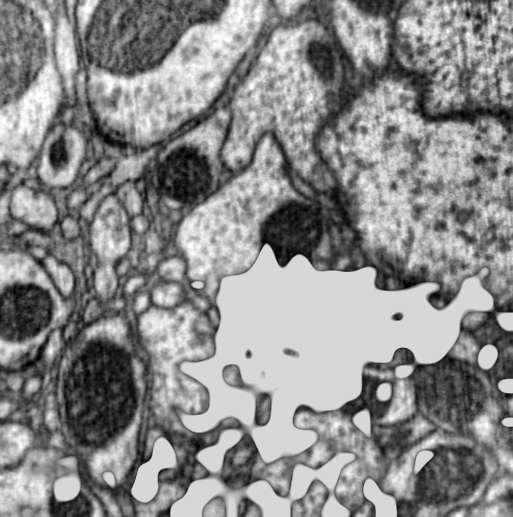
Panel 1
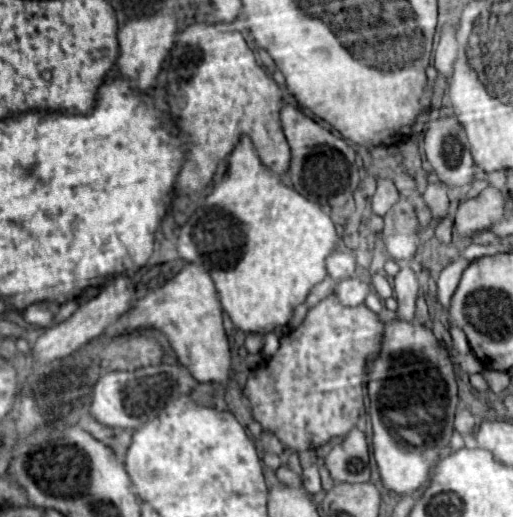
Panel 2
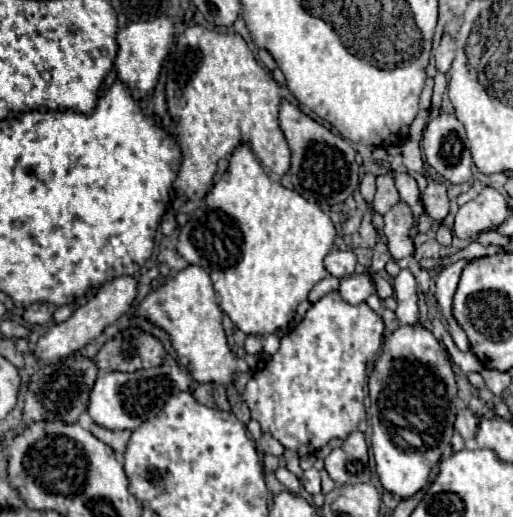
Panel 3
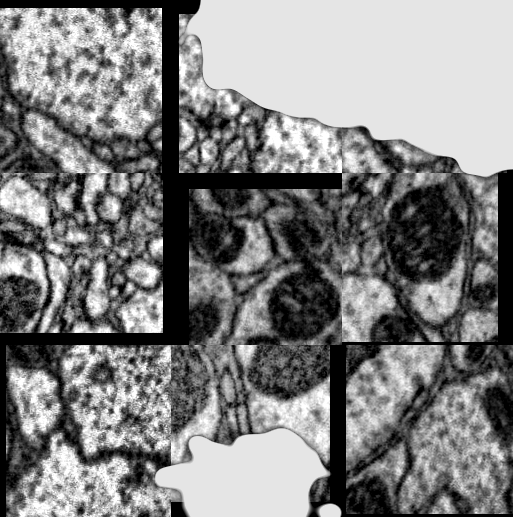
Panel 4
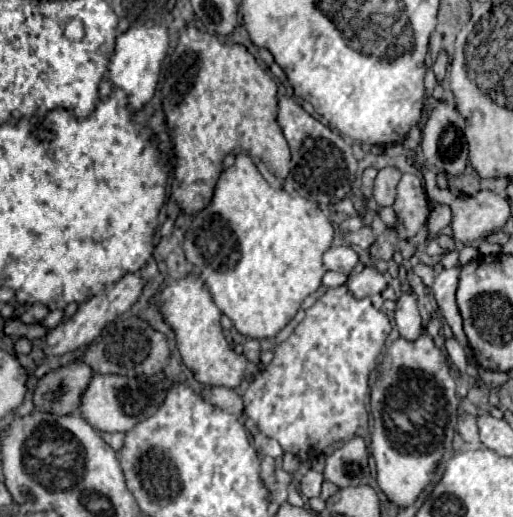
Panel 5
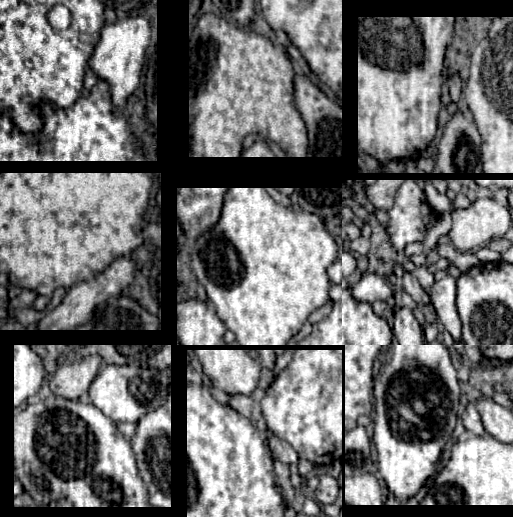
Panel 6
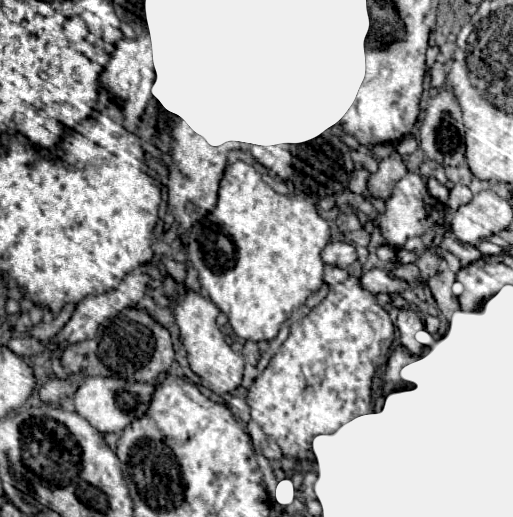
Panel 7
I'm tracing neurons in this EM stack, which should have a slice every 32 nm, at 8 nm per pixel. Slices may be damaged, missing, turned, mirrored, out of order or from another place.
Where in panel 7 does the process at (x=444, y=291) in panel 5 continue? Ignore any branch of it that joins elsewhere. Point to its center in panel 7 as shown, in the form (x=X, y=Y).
(x=444, y=285)

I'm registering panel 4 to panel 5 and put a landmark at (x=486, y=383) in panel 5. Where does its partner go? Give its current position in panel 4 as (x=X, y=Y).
(x=352, y=208)

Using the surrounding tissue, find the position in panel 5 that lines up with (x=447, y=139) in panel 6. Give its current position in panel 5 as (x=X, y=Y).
(x=431, y=123)

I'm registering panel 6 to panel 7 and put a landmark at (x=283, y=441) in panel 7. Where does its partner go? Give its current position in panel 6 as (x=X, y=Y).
(x=299, y=446)

